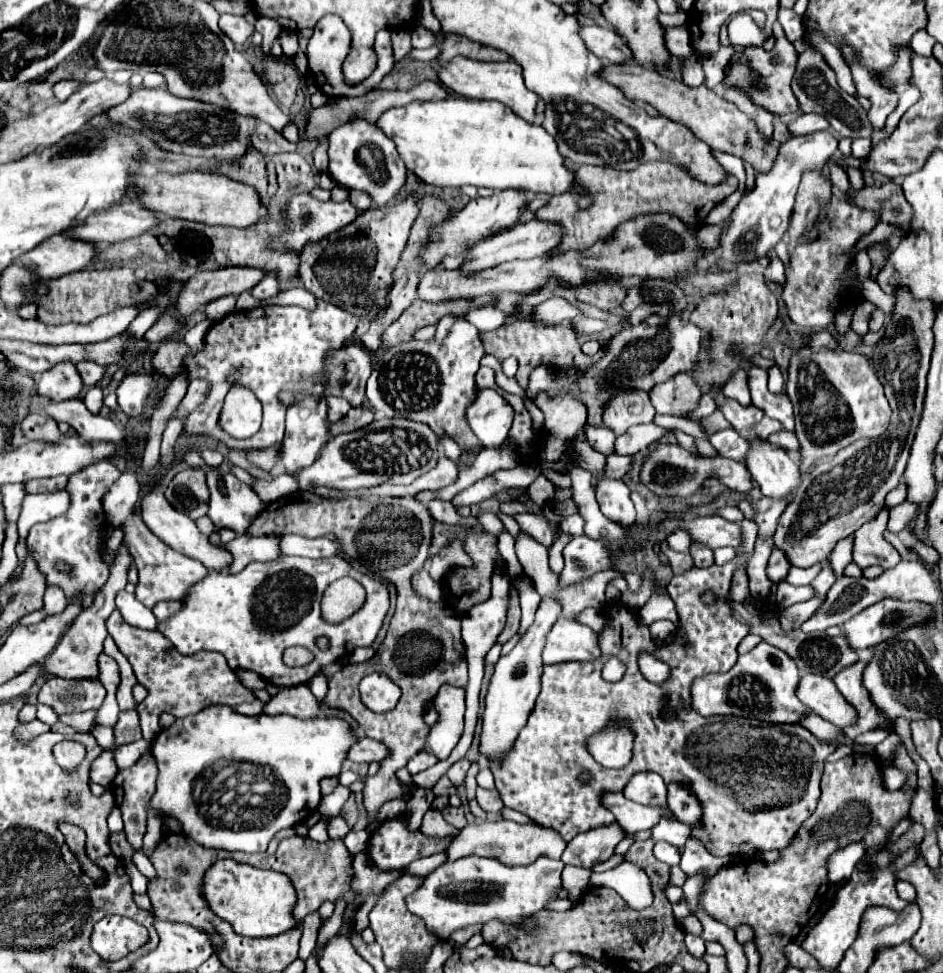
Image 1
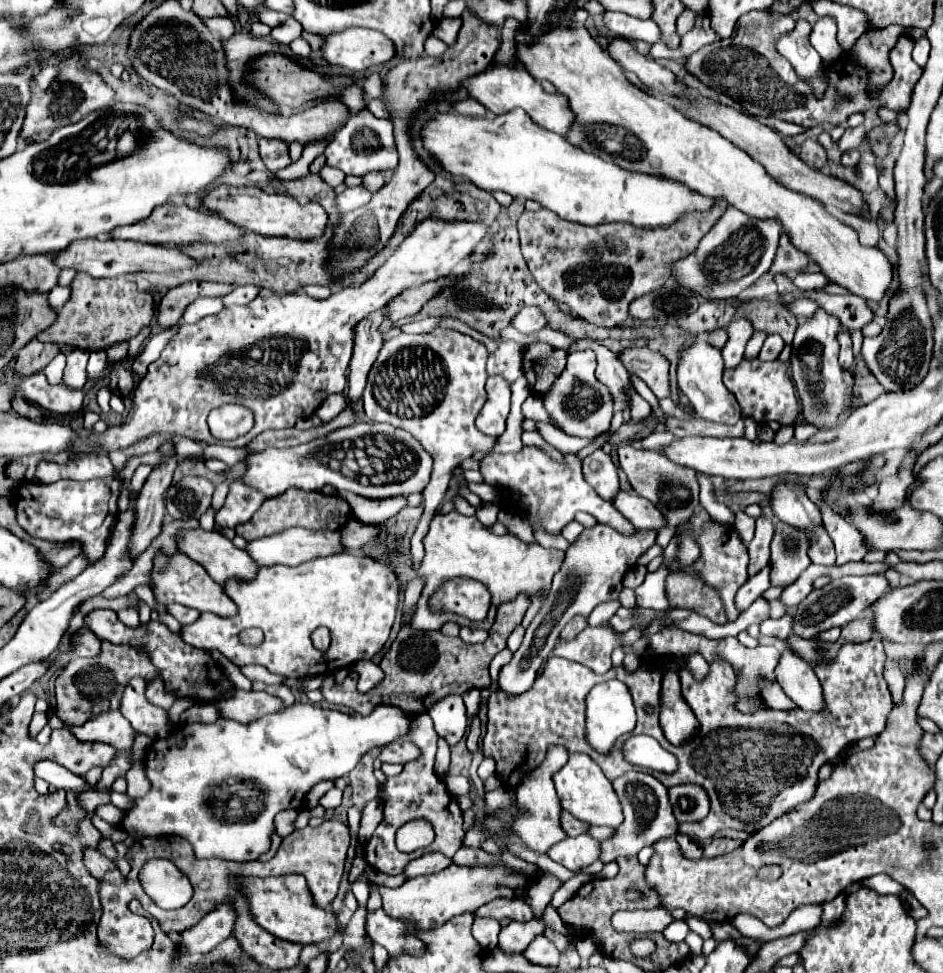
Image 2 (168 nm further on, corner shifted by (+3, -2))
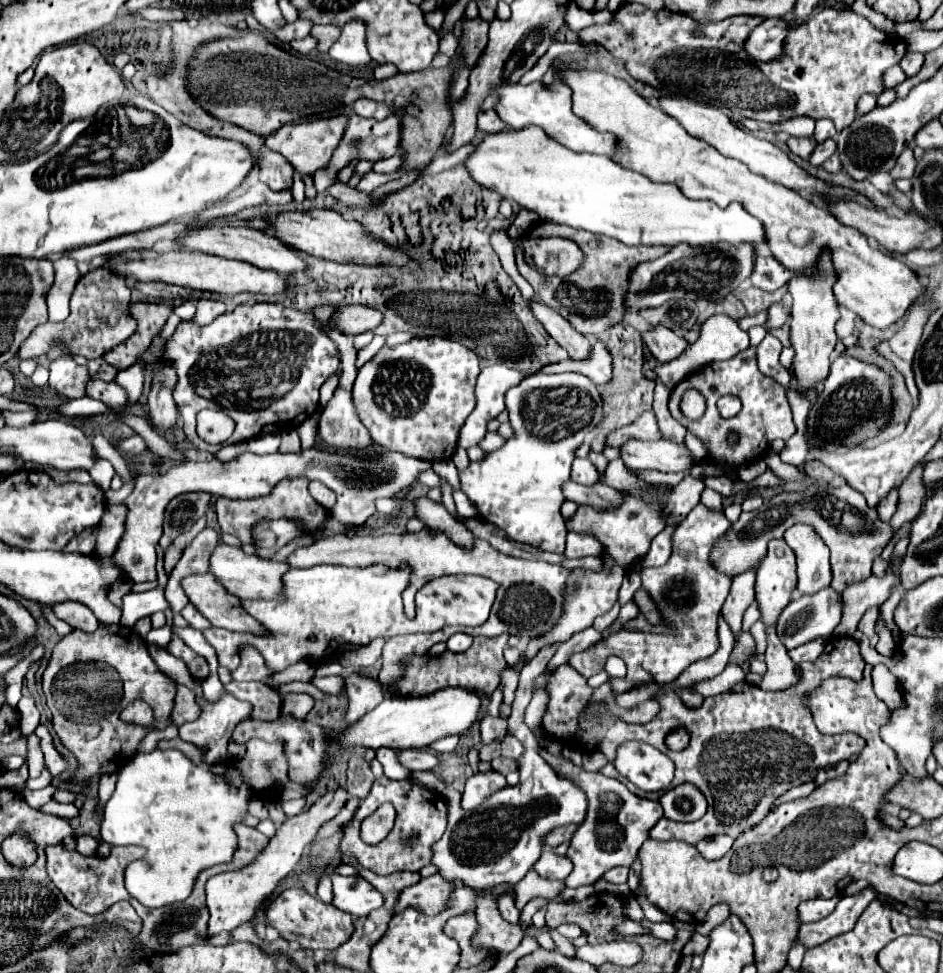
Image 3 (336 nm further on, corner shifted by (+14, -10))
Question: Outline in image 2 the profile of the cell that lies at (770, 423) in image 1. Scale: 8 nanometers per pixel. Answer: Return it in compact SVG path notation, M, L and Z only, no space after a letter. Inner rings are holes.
M670 416L664 424L658 426L658 430L670 432L678 438L682 436L716 436L716 438L726 438L726 436L734 436L740 438L744 436L744 422L740 420L736 426L724 426L724 424L716 424L716 422L708 422L708 420L678 420L674 416Z

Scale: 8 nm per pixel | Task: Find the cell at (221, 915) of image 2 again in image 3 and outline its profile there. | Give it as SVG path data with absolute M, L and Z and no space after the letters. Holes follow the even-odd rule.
M345 790L327 792L321 800L317 800L313 806L309 806L305 812L301 812L299 816L293 816L285 824L281 824L277 834L269 840L267 848L257 856L257 860L253 864L249 864L247 868L243 868L239 872L225 872L225 874L213 876L207 882L207 908L211 914L209 924L207 924L207 938L213 938L221 932L231 932L237 926L249 922L253 918L259 902L265 896L269 896L277 888L277 884L295 868L295 864L307 854L309 844L315 840L319 826L333 820L337 816L337 812L343 808L345 800L347 800Z

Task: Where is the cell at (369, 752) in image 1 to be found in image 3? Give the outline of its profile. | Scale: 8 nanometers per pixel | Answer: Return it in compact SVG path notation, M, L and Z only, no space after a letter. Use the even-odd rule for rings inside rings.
M399 750L397 760L407 770L433 770L437 766L437 756L429 750Z

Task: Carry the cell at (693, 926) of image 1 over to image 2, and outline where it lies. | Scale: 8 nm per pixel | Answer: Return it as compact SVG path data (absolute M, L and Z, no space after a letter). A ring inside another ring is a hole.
M652 908L652 910L634 910L634 912L616 912L612 916L614 928L620 932L630 934L650 934L662 932L670 922L672 914L666 908Z

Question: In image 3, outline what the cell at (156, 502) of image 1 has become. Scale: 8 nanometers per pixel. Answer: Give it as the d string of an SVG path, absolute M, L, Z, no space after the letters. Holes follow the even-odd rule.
M217 544L213 552L209 554L209 572L217 576L217 580L223 584L227 592L233 592L233 596L247 600L247 598L275 598L281 592L281 574L287 572L289 566L283 562L263 560L259 556L249 556L241 548L233 548L227 544Z

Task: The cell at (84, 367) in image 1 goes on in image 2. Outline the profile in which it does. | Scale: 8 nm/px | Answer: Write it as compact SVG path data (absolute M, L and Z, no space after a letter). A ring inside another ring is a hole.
M72 350L70 356L66 354L64 386L82 388L86 384L86 362L88 362L88 352L84 350Z

